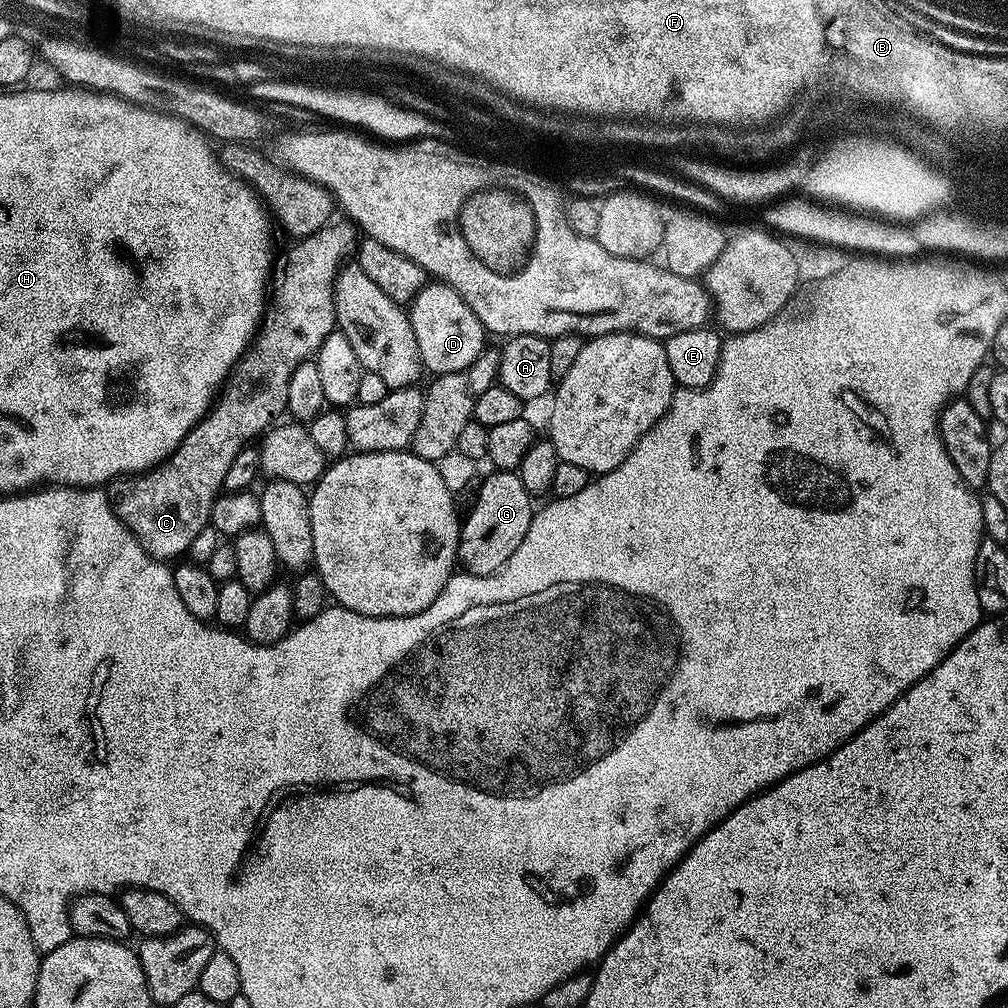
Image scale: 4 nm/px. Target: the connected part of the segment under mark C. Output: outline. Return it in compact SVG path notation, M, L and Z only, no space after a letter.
M344 218L338 220L325 224L314 234L299 237L293 243L296 245L281 260L279 257L278 267L274 272L274 287L270 292L270 303L267 305L256 339L232 369L231 376L228 377L208 413L192 427L190 434L186 434L186 438L173 450L172 455L147 472L122 476L107 485L106 491L117 518L130 529L138 543L155 560L172 562L183 557L188 551L190 542L198 538L203 528L209 527L212 507L217 496L224 492L226 474L230 471L234 458L285 415L288 406L286 390L290 386L294 370L309 363L322 346L324 339L337 331L336 276L358 247L358 229L355 223Z

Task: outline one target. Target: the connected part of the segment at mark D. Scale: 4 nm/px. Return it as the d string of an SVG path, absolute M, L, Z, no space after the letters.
M425 284L421 292L412 299L410 319L414 326L414 338L418 338L420 360L429 373L465 372L486 347L486 333L482 322L449 284Z

